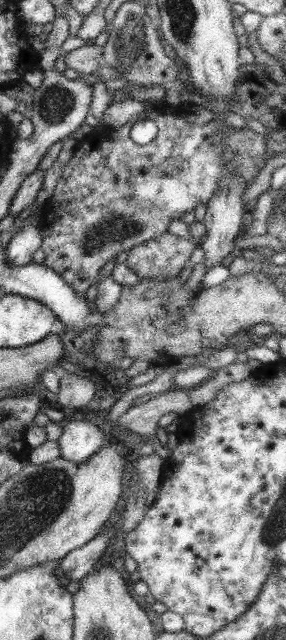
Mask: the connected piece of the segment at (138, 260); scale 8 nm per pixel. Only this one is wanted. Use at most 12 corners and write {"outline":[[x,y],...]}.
{"outline":[[163,233],[127,251],[140,278],[174,279],[197,241]]}

